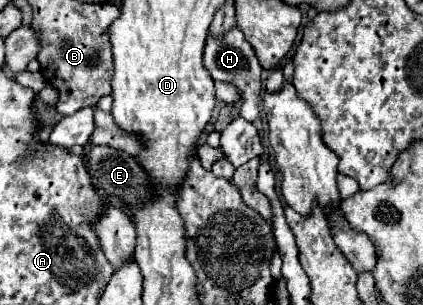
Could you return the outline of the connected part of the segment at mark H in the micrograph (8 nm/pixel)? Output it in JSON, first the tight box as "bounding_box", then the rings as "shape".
{"bounding_box":[204,28,262,122],"shape":[[[232,28],[224,36],[208,38],[206,48],[204,48],[204,66],[208,68],[210,76],[216,82],[232,82],[240,90],[240,94],[244,98],[244,106],[242,106],[240,116],[248,122],[254,122],[258,118],[258,112],[260,112],[258,104],[260,104],[260,92],[262,92],[262,86],[260,86],[262,66],[254,54],[252,46],[246,42],[244,34],[238,28]]]}

